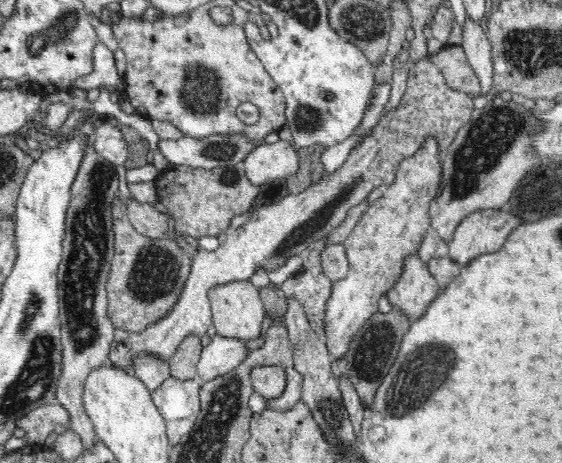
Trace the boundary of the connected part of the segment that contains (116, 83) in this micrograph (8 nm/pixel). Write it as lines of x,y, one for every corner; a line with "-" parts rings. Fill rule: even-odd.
98,40
93,47
92,57
92,71
84,78
79,77
73,80
70,83
71,92
75,88
90,91
92,89
99,89
103,85
110,87
113,93
122,93
124,82
118,74
112,51

